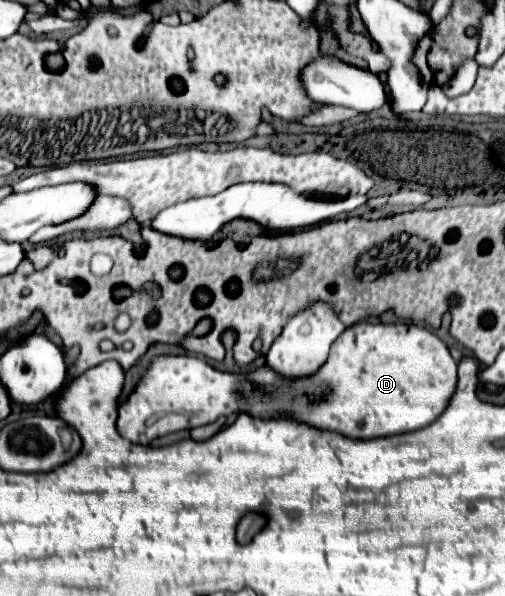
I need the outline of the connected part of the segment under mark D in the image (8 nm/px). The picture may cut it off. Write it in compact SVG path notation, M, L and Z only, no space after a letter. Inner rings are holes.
M358 322L352 328L346 328L338 340L332 344L326 364L318 374L284 386L274 372L266 366L252 374L252 380L244 374L226 374L218 372L206 362L188 356L164 356L158 358L142 376L136 390L118 410L118 432L134 444L150 444L154 438L178 432L184 428L196 428L218 420L220 416L230 416L232 412L250 412L254 416L274 416L288 412L298 420L320 428L334 430L352 438L380 438L390 434L404 434L420 430L432 424L442 410L446 408L450 396L457 385L457 362L450 356L446 344L426 328L412 324L366 324ZM156 416L154 424L146 424L148 418Z

